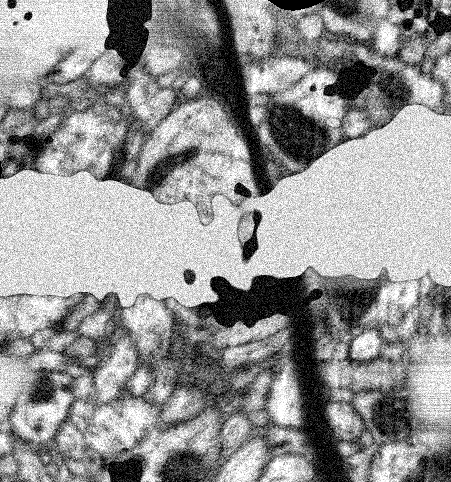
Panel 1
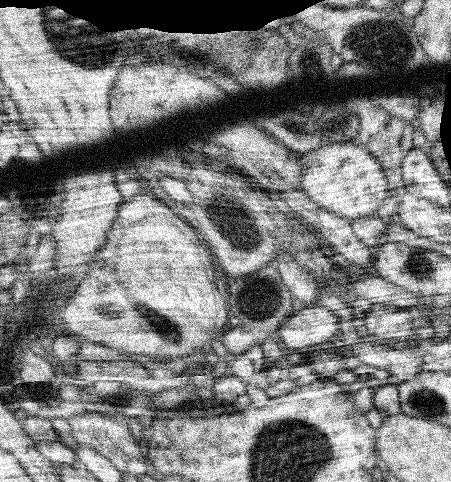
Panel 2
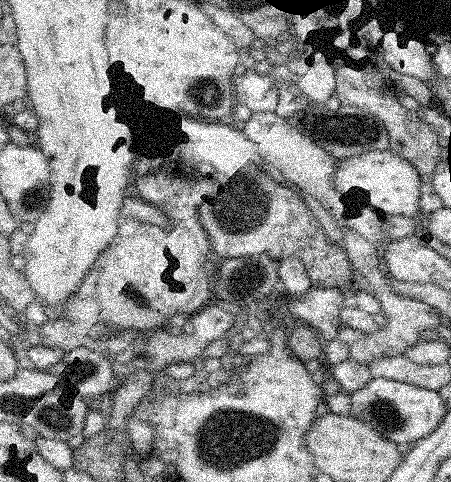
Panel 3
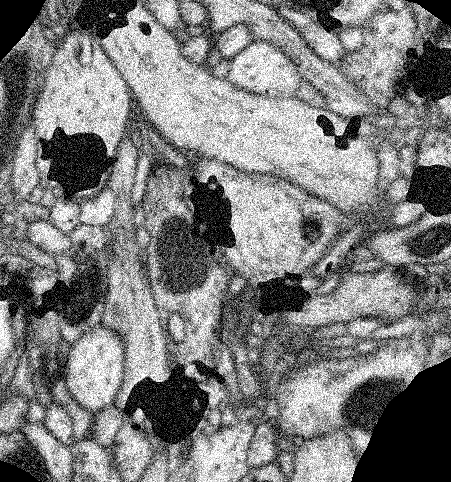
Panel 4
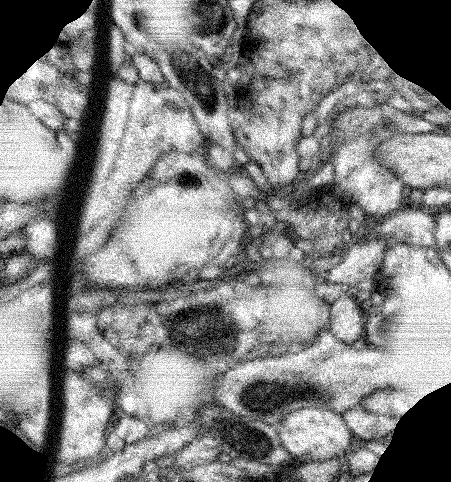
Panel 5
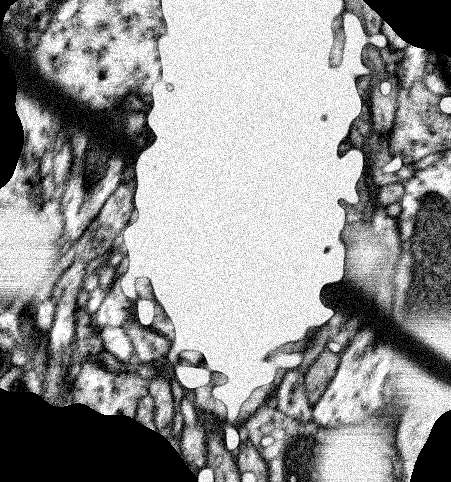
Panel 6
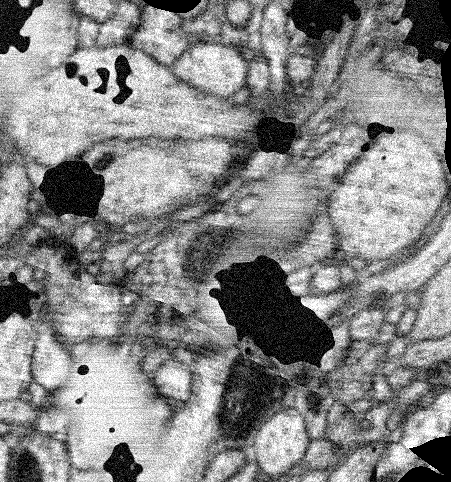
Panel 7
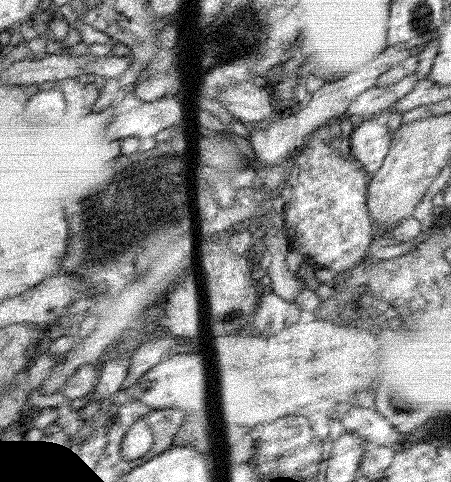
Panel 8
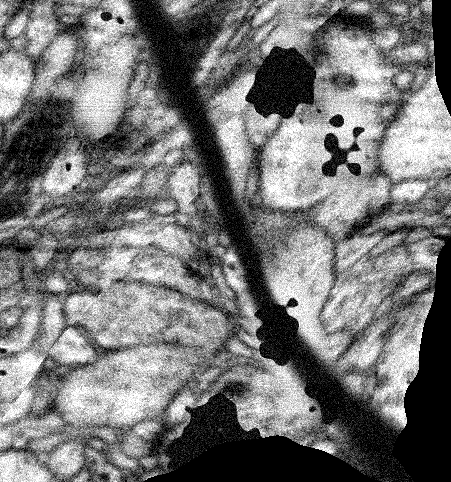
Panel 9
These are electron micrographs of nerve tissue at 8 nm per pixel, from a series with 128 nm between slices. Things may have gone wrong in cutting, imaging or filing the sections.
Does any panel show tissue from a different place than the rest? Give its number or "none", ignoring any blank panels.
6

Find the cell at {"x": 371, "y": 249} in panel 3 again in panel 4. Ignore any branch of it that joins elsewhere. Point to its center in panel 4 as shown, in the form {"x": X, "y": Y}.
{"x": 198, "y": 468}

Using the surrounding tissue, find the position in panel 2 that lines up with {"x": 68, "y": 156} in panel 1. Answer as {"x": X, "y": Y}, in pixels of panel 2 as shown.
{"x": 198, "y": 464}

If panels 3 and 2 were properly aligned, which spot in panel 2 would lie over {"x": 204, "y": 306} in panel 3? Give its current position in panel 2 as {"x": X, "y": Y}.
{"x": 225, "y": 326}

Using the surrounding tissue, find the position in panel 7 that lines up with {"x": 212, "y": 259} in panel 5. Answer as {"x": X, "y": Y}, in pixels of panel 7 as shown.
{"x": 131, "y": 217}

